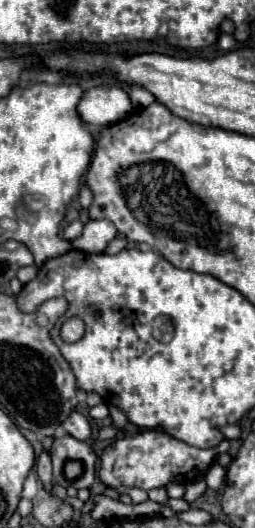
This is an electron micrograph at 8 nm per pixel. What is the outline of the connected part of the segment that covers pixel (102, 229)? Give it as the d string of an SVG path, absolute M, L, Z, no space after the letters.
M90 220L84 226L80 238L72 240L72 246L84 252L104 252L108 242L116 236L116 226L110 220Z

